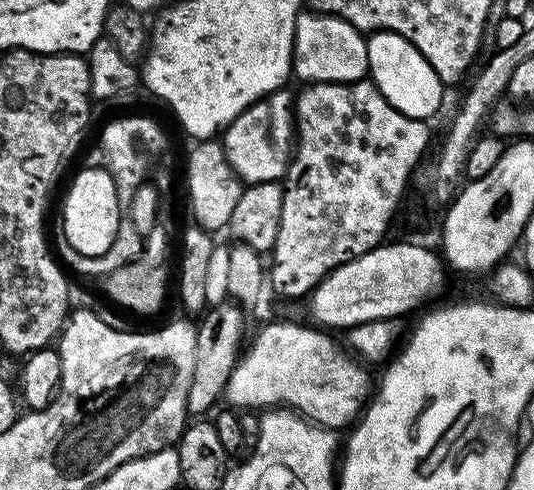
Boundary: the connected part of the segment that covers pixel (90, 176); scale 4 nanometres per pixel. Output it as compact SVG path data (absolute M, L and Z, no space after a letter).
M101 166L93 167L75 174L74 181L71 182L70 189L66 192L66 201L62 204L61 235L65 236L76 251L85 256L99 256L109 250L118 233L118 223L123 213L118 205L118 188L112 182L112 174L108 174Z

